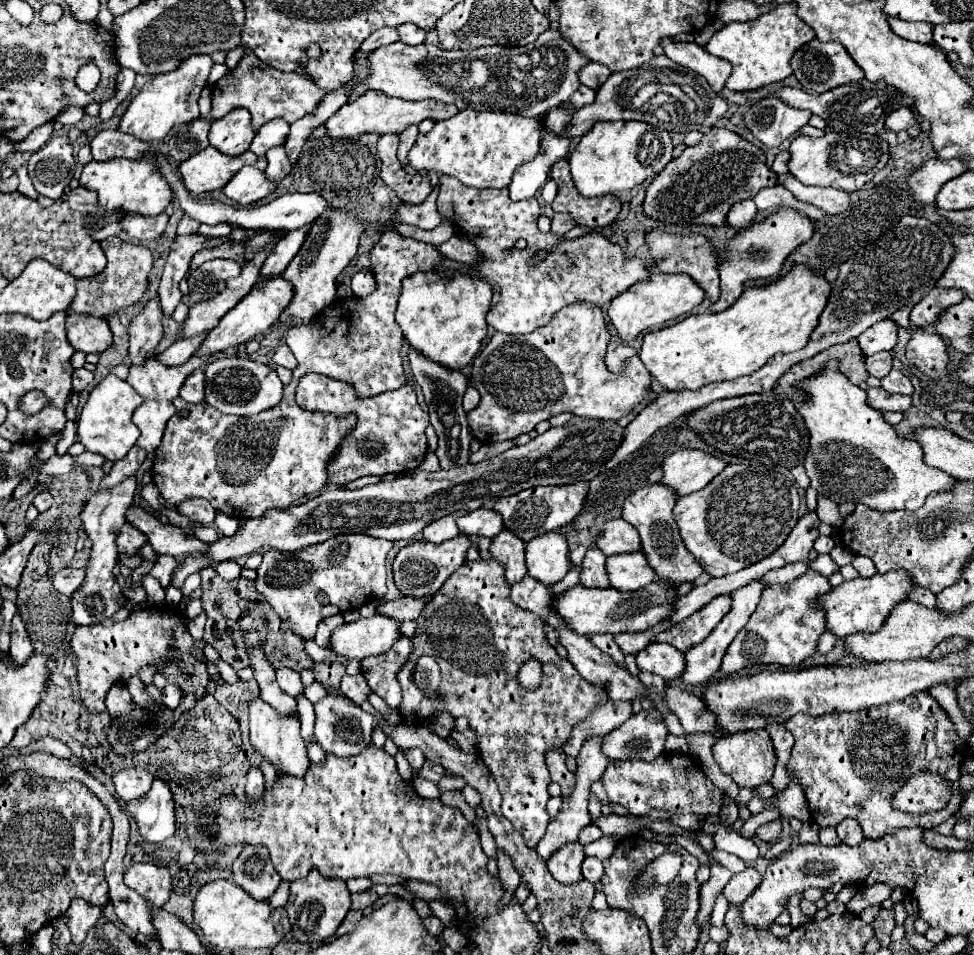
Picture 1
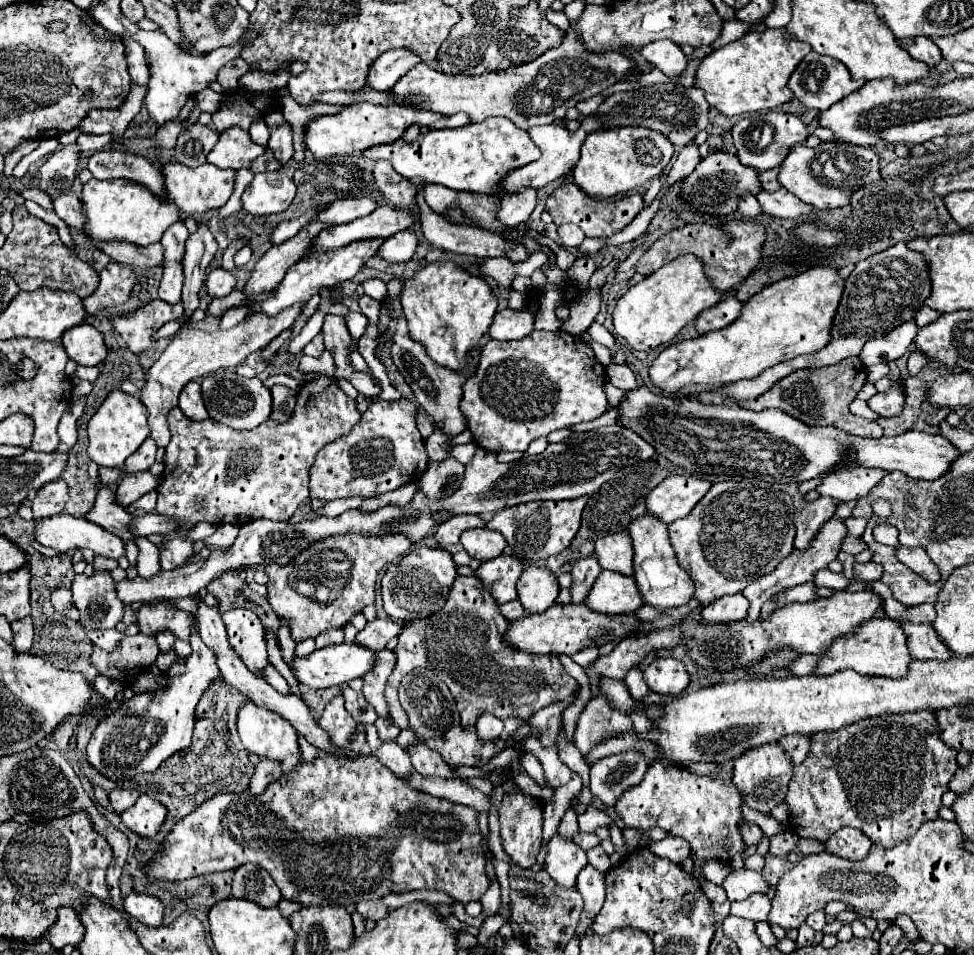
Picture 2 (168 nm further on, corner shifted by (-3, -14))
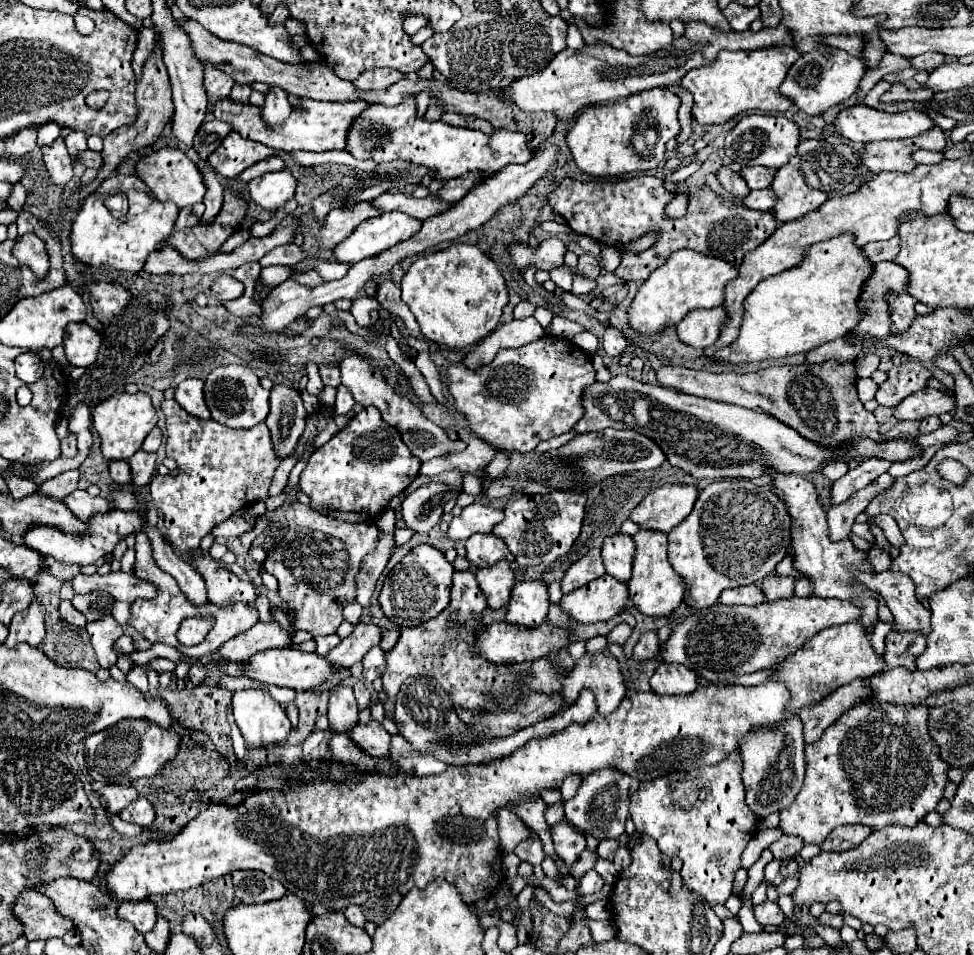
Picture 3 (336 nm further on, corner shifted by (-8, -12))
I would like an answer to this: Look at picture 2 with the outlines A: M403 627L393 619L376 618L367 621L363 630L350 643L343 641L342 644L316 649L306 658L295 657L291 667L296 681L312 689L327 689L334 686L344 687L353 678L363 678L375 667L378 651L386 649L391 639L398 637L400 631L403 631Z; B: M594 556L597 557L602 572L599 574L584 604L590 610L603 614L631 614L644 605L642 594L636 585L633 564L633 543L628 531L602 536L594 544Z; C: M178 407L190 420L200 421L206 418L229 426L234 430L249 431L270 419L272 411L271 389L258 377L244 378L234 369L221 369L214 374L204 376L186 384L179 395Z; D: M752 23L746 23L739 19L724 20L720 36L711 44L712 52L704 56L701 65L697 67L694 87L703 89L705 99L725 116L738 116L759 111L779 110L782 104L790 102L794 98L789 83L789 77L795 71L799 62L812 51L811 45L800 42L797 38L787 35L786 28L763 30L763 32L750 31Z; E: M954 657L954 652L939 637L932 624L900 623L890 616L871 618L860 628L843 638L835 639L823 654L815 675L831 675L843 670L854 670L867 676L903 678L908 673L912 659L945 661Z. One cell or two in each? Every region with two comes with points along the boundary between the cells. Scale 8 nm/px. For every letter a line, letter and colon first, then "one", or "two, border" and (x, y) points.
A: two, border (353, 641), (365, 645), (377, 651)
B: two, border (602, 570), (608, 569), (624, 575), (631, 575)
C: two, border (200, 380), (202, 400), (210, 416)
D: two, border (749, 31), (730, 41), (712, 51)
E: two, border (901, 623), (902, 630), (906, 635), (907, 649), (912, 658)

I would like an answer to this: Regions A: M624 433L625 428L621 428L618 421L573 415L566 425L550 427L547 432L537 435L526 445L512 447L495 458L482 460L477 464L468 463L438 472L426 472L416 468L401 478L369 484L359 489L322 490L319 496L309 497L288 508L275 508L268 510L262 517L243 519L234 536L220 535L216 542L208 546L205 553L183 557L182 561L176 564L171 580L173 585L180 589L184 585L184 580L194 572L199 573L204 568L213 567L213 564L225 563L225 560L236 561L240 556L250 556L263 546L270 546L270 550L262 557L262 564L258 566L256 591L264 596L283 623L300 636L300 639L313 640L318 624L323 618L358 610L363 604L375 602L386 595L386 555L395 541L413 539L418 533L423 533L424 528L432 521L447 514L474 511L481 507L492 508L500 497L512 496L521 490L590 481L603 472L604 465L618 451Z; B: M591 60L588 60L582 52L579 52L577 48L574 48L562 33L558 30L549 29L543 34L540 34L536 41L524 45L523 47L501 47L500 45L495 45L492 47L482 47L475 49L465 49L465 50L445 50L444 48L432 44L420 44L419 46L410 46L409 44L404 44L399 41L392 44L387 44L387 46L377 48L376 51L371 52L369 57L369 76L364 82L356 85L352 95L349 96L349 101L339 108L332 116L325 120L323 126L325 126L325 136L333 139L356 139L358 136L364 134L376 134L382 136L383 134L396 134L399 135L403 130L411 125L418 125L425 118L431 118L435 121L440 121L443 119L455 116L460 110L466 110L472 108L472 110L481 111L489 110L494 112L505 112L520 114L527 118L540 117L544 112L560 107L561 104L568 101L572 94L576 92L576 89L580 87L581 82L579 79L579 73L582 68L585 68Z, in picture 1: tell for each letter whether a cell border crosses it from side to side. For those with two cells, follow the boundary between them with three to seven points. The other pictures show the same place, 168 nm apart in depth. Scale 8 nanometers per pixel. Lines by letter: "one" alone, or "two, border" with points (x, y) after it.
A: two, border (392, 543), (388, 539), (374, 537), (365, 533), (344, 533), (293, 551), (270, 549)
B: two, border (349, 101), (364, 91), (378, 90), (401, 99), (437, 99), (453, 104), (459, 110)

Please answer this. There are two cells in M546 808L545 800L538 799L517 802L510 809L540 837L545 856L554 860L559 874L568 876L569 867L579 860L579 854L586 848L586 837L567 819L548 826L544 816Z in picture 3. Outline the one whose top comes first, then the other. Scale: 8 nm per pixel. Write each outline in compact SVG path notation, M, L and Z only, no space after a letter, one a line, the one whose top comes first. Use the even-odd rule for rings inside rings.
M538 799L517 802L517 804L513 804L510 809L526 823L526 826L529 827L533 833L540 837L545 856L554 860L559 874L568 876L570 874L569 867L566 867L566 863L563 863L556 855L550 829L544 816L544 810L546 810L546 808L547 804L545 800Z
M567 819L549 826L556 855L566 867L571 867L579 860L579 854L586 848L586 837Z

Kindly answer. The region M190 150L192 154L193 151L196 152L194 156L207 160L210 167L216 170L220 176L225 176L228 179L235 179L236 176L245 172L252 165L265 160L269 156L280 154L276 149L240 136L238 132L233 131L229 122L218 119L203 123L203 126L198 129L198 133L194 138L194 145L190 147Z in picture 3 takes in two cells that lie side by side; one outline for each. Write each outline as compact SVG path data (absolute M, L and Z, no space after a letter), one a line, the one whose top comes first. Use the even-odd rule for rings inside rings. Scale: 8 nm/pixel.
M214 119L203 123L194 138L194 145L190 147L192 154L194 151L194 156L207 160L230 132L233 132L233 129L229 122Z
M230 132L220 146L208 156L207 162L220 176L235 179L252 165L280 152L260 142L248 140L238 132Z

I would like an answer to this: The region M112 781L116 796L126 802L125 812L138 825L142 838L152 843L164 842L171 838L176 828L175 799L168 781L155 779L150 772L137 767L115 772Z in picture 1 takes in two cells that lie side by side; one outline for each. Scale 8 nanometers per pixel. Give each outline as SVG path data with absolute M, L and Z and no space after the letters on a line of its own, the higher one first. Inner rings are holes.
M137 767L119 770L112 775L116 796L124 802L144 796L154 779L150 772Z
M154 779L144 796L126 802L124 808L136 822L141 837L146 841L164 842L174 834L175 799L168 781Z

